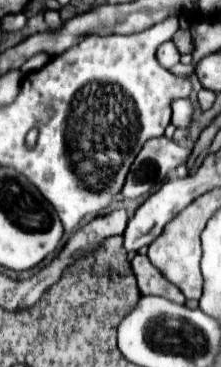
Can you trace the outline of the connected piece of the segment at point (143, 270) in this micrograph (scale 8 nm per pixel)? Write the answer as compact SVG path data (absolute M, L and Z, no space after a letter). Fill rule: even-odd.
M136 255L132 259L132 269L138 279L138 287L140 287L142 295L156 295L156 297L174 301L178 305L184 305L186 299L184 299L182 291L178 291L178 287L168 283L164 279L164 275L150 263L150 259L146 255Z

